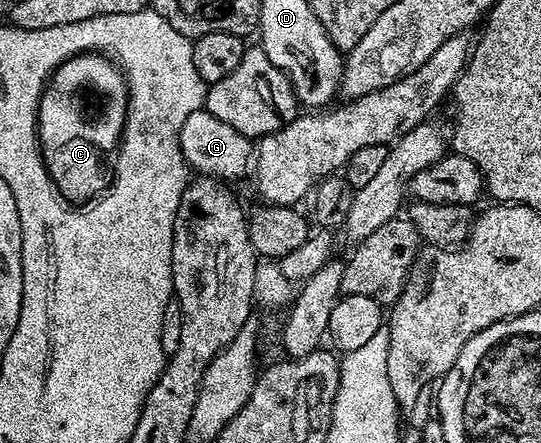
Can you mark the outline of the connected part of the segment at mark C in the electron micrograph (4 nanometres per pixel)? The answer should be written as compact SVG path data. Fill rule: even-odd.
M85 52L67 58L61 66L52 71L44 91L40 93L40 103L36 109L36 136L40 140L40 156L50 180L66 201L73 204L87 204L100 197L112 184L114 163L120 149L120 139L124 132L124 119L128 113L128 80L124 71L111 57L99 52ZM80 90L93 90L100 94L104 107L100 114L87 118L80 109L84 102Z

